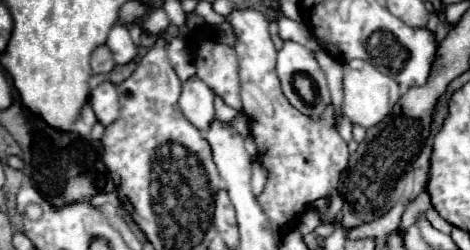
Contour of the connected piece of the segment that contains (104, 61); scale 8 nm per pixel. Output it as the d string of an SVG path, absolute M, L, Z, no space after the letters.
M99 46L95 52L93 52L93 58L91 58L91 66L93 66L93 74L109 74L115 66L113 62L113 54L107 46Z

